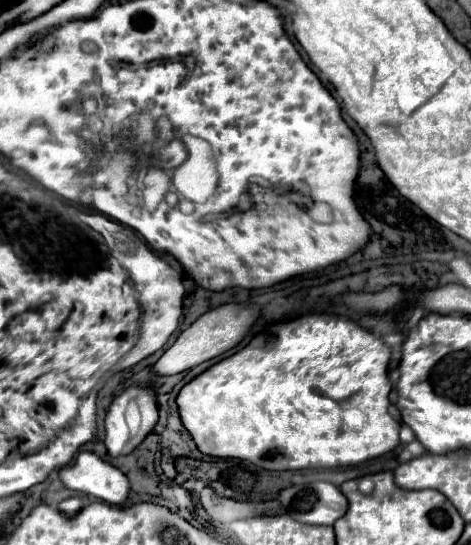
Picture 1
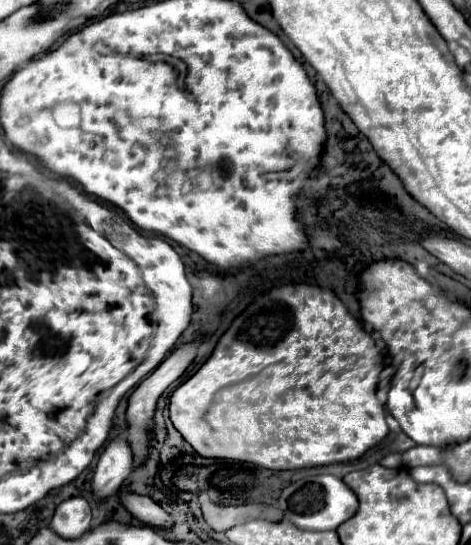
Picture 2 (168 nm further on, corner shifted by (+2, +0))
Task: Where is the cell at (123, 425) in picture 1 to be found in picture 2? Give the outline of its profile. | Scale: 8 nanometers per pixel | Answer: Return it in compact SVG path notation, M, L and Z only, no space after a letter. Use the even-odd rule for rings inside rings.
M111 440L97 462L93 480L91 480L91 490L97 500L107 500L117 492L123 484L123 480L131 474L133 470L133 450L131 444L123 440Z

